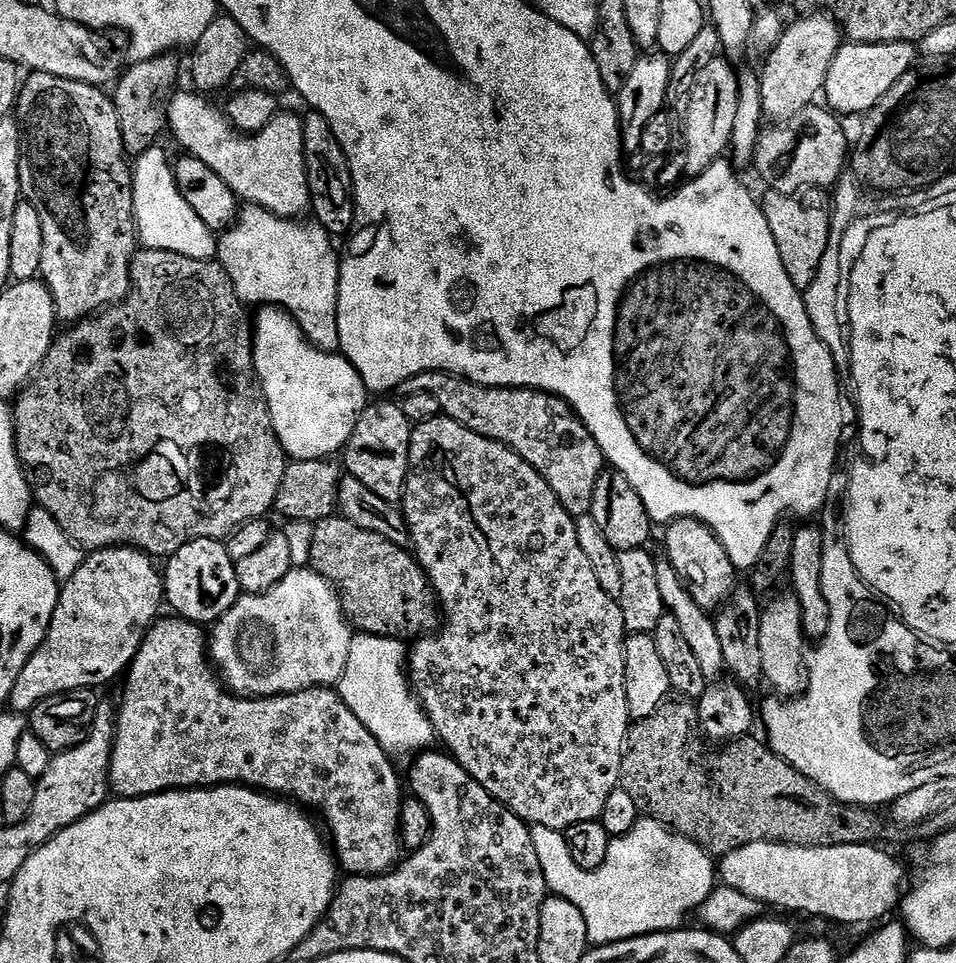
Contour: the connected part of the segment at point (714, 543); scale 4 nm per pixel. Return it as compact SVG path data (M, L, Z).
M684 516L681 520L673 520L663 529L666 559L674 566L681 580L688 585L694 602L705 610L719 609L731 597L732 589L737 587L738 570L730 562L730 554L718 542L718 538L700 520L692 520Z

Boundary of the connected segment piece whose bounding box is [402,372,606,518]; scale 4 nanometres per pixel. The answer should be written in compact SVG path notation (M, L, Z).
M423 372L402 386L404 396L416 392L432 394L440 403L440 411L454 422L505 444L514 450L558 494L558 502L572 516L589 515L592 511L594 486L606 470L606 461L598 442L590 434L575 410L560 396L539 392L537 388L491 388L451 376L449 372Z

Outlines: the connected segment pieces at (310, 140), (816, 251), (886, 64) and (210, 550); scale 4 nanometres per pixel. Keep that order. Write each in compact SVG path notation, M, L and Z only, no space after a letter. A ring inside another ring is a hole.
M305 111L302 119L302 142L304 143L304 161L306 178L310 186L310 212L315 223L327 230L333 238L347 237L356 223L356 205L352 194L352 175L346 154L326 118L320 112ZM306 113L306 114L305 114Z
M803 188L792 196L783 196L782 193L771 190L765 193L764 200L762 196L762 207L766 214L766 222L770 222L770 234L774 234L774 242L778 242L782 266L786 266L786 274L790 274L790 282L794 282L796 288L807 290L826 264L826 246L830 244L830 230L834 223L833 201L823 188Z
M851 42L841 43L838 54L834 62L830 62L830 74L826 74L826 82L822 93L827 107L841 117L859 117L861 114L869 112L917 63L918 48L916 44L907 42L890 42L889 44L854 44Z
M187 540L186 543L180 547L179 550L173 552L171 556L167 557L166 564L168 569L163 569L162 575L164 577L164 598L167 607L172 607L171 611L175 615L179 616L181 620L189 620L195 624L201 626L211 626L216 623L217 620L222 618L222 614L226 614L226 610L230 610L230 606L234 606L234 602L241 596L240 583L238 582L238 574L236 573L236 561L230 558L227 547L221 541L218 540Z

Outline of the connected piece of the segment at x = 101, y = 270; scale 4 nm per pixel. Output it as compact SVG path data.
M32 72L29 77L29 80L27 77L23 81L20 98L17 100L14 109L14 115L20 121L20 129L24 132L24 145L22 146L22 158L20 159L23 199L32 204L34 210L38 210L38 218L42 218L42 266L40 267L40 276L54 298L56 319L60 322L64 322L64 320L79 322L89 316L97 315L103 309L121 303L131 289L132 258L138 251L134 190L132 189L134 168L130 163L128 153L124 151L122 126L118 126L116 107L112 104L111 95L103 87L74 82L70 78L58 78L54 74L46 74L45 72Z

